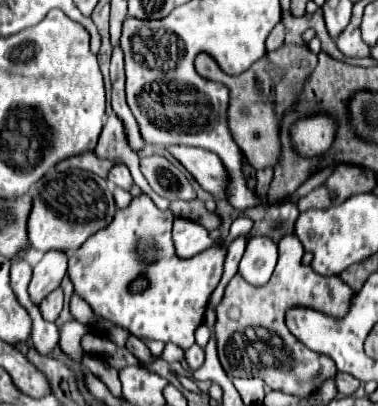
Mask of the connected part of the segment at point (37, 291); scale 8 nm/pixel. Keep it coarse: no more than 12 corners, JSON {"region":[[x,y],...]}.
{"region":[[45,252],[33,268],[29,296],[39,304],[59,288],[69,254]]}

